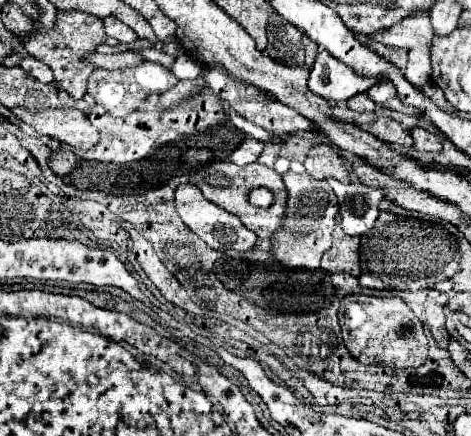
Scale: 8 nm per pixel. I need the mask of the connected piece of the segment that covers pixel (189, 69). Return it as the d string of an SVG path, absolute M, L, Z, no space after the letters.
M179 55L171 69L179 79L195 79L195 75L201 73L201 63L191 55Z

